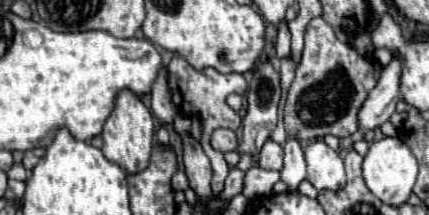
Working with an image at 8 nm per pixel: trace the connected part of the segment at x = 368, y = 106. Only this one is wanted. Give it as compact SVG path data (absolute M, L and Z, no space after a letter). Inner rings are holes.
M392 56L392 60L382 68L380 80L376 84L376 88L368 94L358 120L360 120L360 128L368 128L374 130L380 124L384 124L396 108L396 102L400 98L400 74L402 74L402 58L400 56Z

